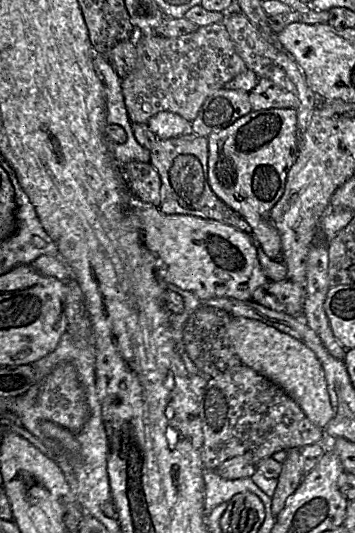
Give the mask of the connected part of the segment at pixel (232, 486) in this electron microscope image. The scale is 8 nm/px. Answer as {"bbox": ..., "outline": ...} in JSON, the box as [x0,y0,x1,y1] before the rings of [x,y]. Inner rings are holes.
{"bbox":[203,470,271,514],"outline":[[[206,470],[203,477],[206,514],[210,513],[219,504],[228,503],[234,495],[241,492],[251,492],[258,496],[264,505],[266,514],[266,505],[271,498],[269,496],[265,497],[261,489],[250,478],[227,480],[219,476],[215,470]]]}

